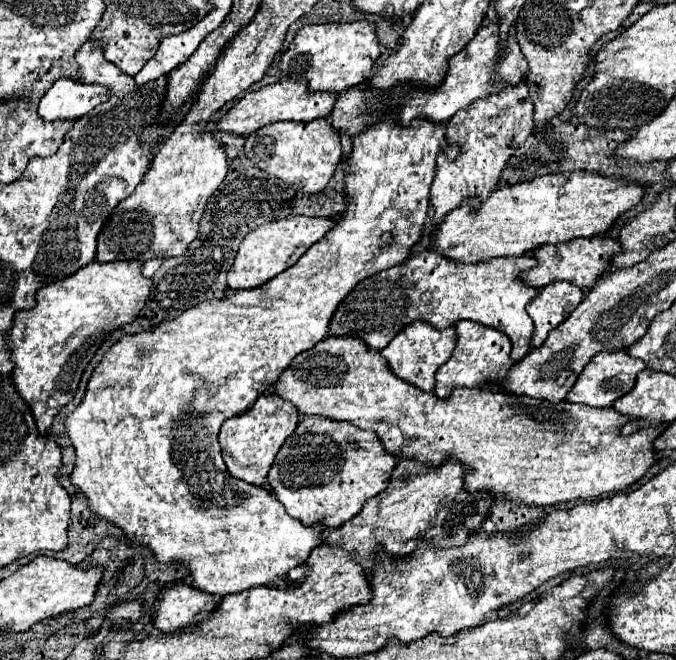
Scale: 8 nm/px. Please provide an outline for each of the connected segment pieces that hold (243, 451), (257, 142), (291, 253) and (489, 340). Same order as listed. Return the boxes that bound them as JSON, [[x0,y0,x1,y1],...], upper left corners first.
[[219,393,299,485],[245,119,343,193],[227,215,335,289],[435,321,513,397]]

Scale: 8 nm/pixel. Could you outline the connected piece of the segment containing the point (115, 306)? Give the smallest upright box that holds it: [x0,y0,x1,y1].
[7,261,151,435]

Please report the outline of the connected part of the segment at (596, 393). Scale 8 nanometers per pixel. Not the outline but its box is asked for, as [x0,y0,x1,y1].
[567,351,645,407]

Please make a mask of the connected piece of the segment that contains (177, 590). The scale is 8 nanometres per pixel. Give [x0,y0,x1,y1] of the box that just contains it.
[153,581,219,633]

